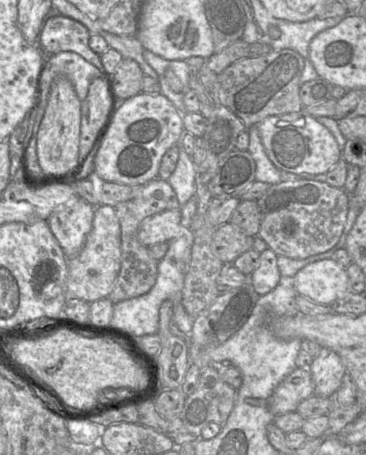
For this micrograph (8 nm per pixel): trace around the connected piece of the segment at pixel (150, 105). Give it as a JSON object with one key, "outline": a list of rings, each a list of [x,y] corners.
{"outline":[[[140,92],[120,100],[98,144],[94,172],[105,182],[140,186],[157,178],[165,152],[186,132],[183,115],[163,94]]]}

